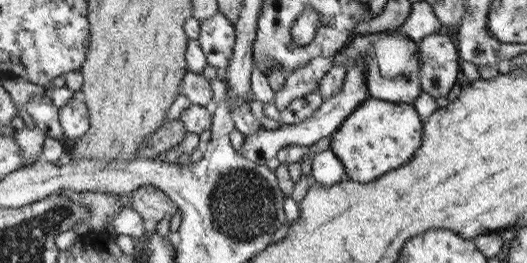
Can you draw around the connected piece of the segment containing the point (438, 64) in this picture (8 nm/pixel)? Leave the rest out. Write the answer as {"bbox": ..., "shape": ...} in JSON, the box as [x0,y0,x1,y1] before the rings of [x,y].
{"bbox":[419,33,462,98],"shape":[[[435,33],[419,44],[421,90],[433,98],[448,97],[462,65],[459,50],[450,36]]]}

